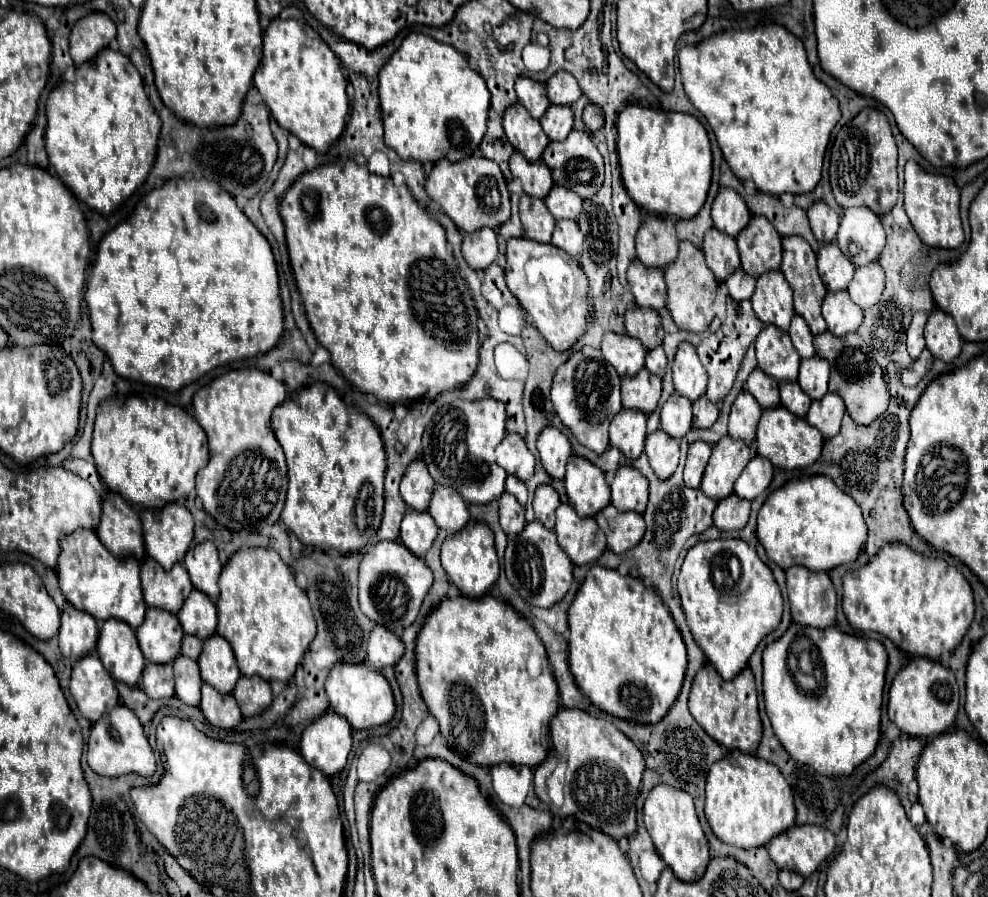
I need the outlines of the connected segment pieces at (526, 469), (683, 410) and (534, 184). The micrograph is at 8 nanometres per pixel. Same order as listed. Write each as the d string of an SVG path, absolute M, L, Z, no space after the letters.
M507 434L503 438L503 442L497 446L497 460L507 474L513 474L523 482L533 476L535 458L527 448L525 438L519 434Z
M673 392L661 408L661 430L673 438L683 438L691 430L691 400Z
M513 152L511 160L509 160L509 168L511 168L513 178L521 180L523 190L529 196L545 198L553 186L551 170L541 160L529 162L529 160L525 160L525 156L521 152Z

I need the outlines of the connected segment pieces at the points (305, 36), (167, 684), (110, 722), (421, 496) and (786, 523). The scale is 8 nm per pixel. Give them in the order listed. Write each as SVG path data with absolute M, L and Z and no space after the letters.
M297 6L283 8L265 28L263 60L253 84L277 124L295 134L303 144L325 152L341 138L349 112L347 78L335 52L331 52L327 42L305 22Z
M145 664L141 688L151 698L173 696L173 668L171 664Z
M117 704L103 720L97 720L91 728L87 742L87 762L101 776L121 776L121 774L141 774L151 776L155 772L155 754L149 746L149 740L143 732L137 716L123 704Z
M415 460L415 464L411 464L411 468L407 468L407 472L403 474L403 480L401 480L401 496L403 496L405 504L415 510L421 510L421 512L427 510L433 488L435 488L435 480L431 480L427 466L423 464L423 460Z
M817 474L789 480L769 494L757 514L757 538L769 560L783 570L799 564L817 572L829 572L859 556L867 540L867 526L855 500L835 488L831 478Z

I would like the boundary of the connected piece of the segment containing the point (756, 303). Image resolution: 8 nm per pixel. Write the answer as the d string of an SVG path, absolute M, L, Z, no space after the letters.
M781 270L765 272L757 278L757 288L751 298L757 318L765 324L775 324L779 330L787 330L793 310L793 292Z

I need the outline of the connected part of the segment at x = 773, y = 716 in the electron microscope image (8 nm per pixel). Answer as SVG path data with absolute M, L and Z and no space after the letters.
M791 624L785 634L763 650L763 700L773 732L791 758L825 776L851 774L865 762L879 742L887 652L879 640L857 638L831 628L807 628Z

